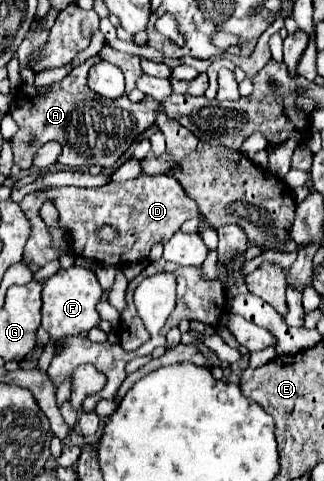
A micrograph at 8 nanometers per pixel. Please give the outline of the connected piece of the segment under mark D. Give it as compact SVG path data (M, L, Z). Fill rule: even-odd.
M139 174L127 182L109 182L101 188L77 188L77 186L63 186L63 188L47 188L39 192L31 192L21 200L21 208L31 220L31 236L25 244L23 258L35 266L45 266L53 260L59 260L59 252L51 246L51 234L45 222L39 216L39 206L45 200L53 200L59 210L59 224L69 234L69 250L83 258L91 258L103 264L125 266L137 260L145 260L155 244L165 244L169 238L179 232L181 224L189 218L199 214L197 202L183 194L183 188L175 178L167 174ZM101 224L113 224L119 230L117 240L111 244L103 244L95 240L95 230Z

